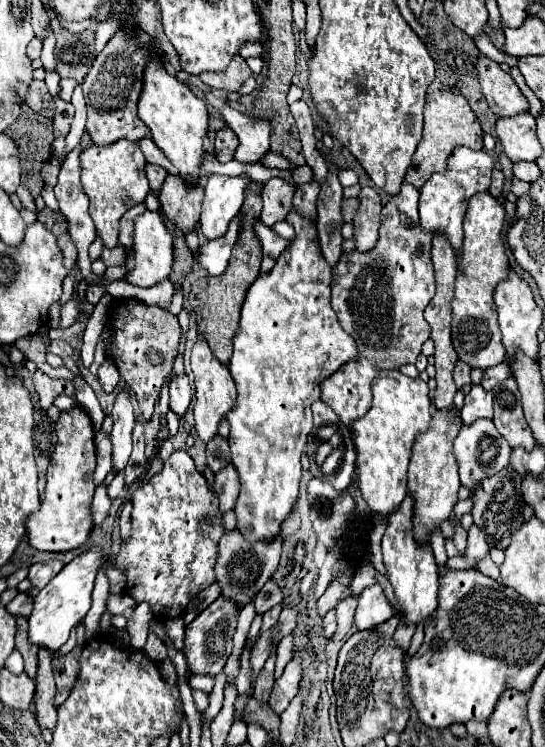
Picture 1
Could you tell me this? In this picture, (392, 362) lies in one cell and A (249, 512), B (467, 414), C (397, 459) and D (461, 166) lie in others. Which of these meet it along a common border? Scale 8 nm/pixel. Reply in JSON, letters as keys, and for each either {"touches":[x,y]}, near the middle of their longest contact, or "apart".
{"A":{"touches":[343,329]},"B":"apart","C":{"touches":[371,393]},"D":{"touches":[419,216]}}

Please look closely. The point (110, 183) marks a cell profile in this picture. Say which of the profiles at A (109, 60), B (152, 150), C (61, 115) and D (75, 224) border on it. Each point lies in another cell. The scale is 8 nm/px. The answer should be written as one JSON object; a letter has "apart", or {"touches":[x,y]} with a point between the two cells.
{"A":{"touches":[116,140]},"B":{"touches":[141,151]},"C":"apart","D":{"touches":[86,196]}}

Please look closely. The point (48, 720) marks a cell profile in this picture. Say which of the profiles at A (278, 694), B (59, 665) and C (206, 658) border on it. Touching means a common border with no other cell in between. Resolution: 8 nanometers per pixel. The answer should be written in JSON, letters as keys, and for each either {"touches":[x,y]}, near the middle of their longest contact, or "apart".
{"A":"apart","B":{"touches":[54,680]},"C":"apart"}

